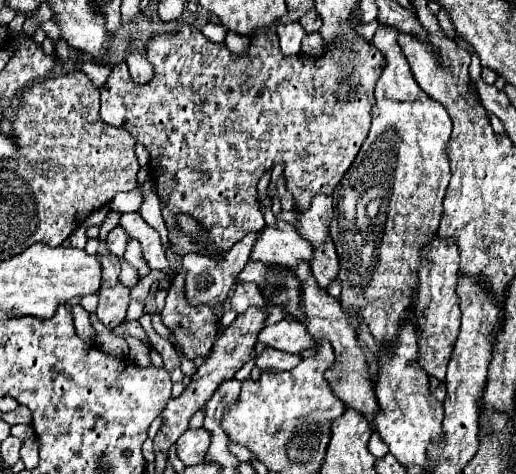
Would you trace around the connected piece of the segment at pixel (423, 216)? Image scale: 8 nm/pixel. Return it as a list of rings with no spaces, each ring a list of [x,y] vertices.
[[[385,23],[379,25],[373,37],[373,45],[383,53],[387,63],[375,85],[377,103],[371,115],[373,117],[371,131],[359,155],[355,157],[353,165],[349,167],[347,175],[341,179],[341,183],[333,191],[335,217],[331,221],[331,239],[341,259],[341,271],[339,271],[339,281],[343,285],[341,305],[351,315],[353,325],[357,325],[357,321],[353,319],[353,313],[359,311],[365,323],[369,325],[371,333],[375,335],[375,339],[389,337],[389,341],[395,339],[397,327],[405,319],[405,311],[411,305],[411,291],[419,283],[419,277],[417,277],[419,253],[417,251],[439,229],[439,219],[443,211],[441,201],[443,201],[447,183],[451,179],[447,141],[451,139],[451,129],[453,129],[453,123],[445,107],[441,107],[415,83],[409,63],[397,43],[397,37],[399,37],[399,31],[395,31],[395,27],[387,27]]]

